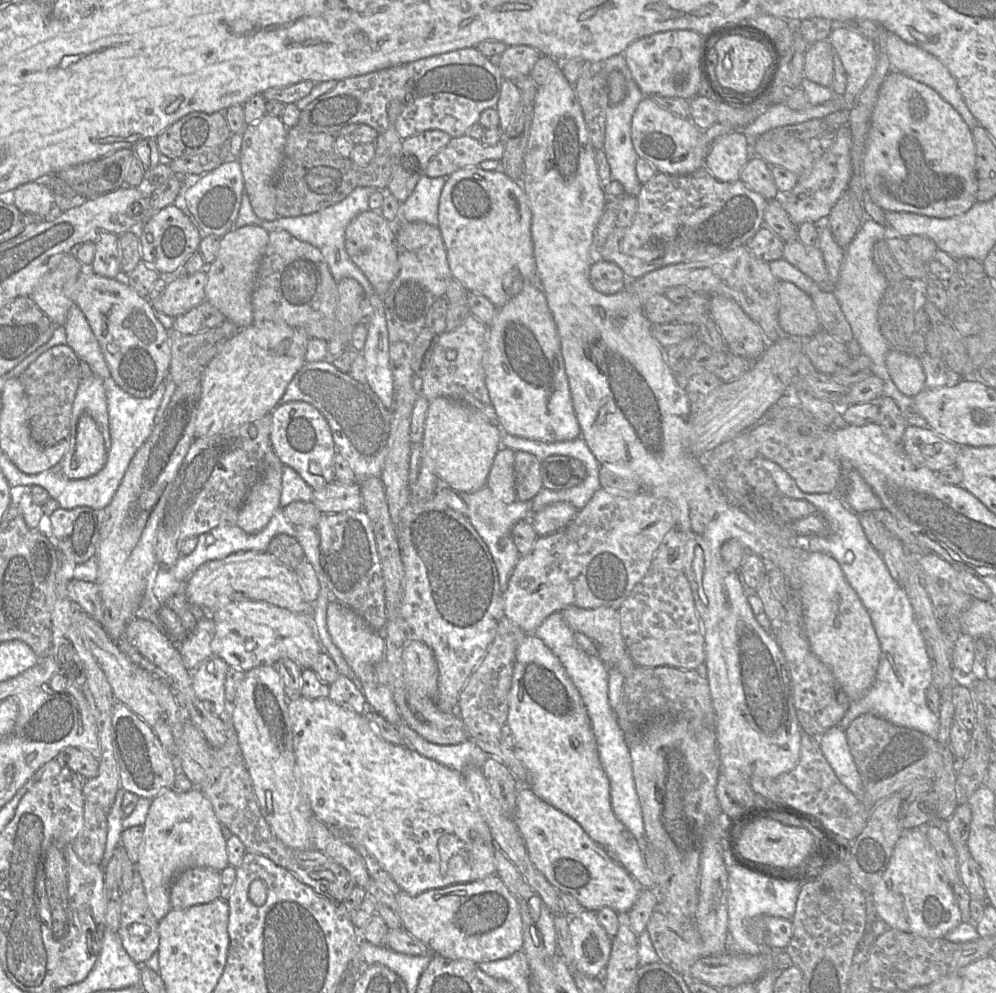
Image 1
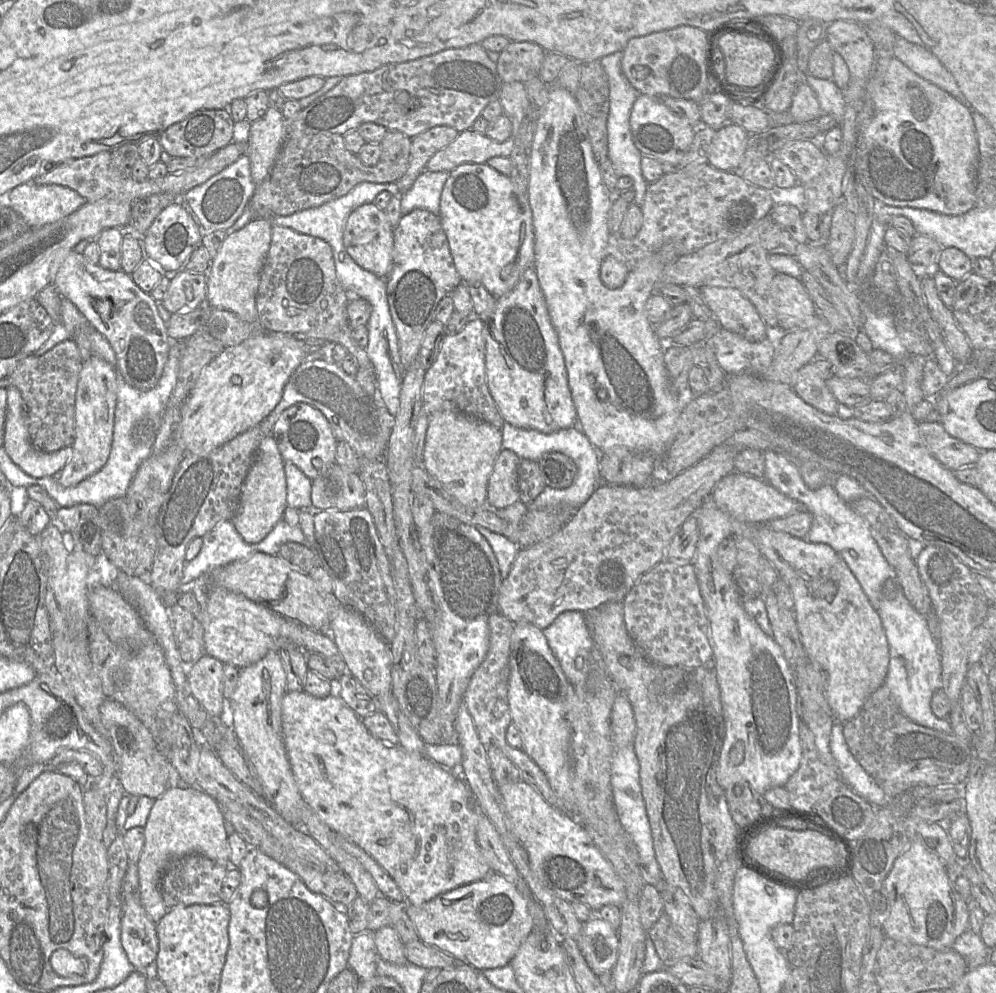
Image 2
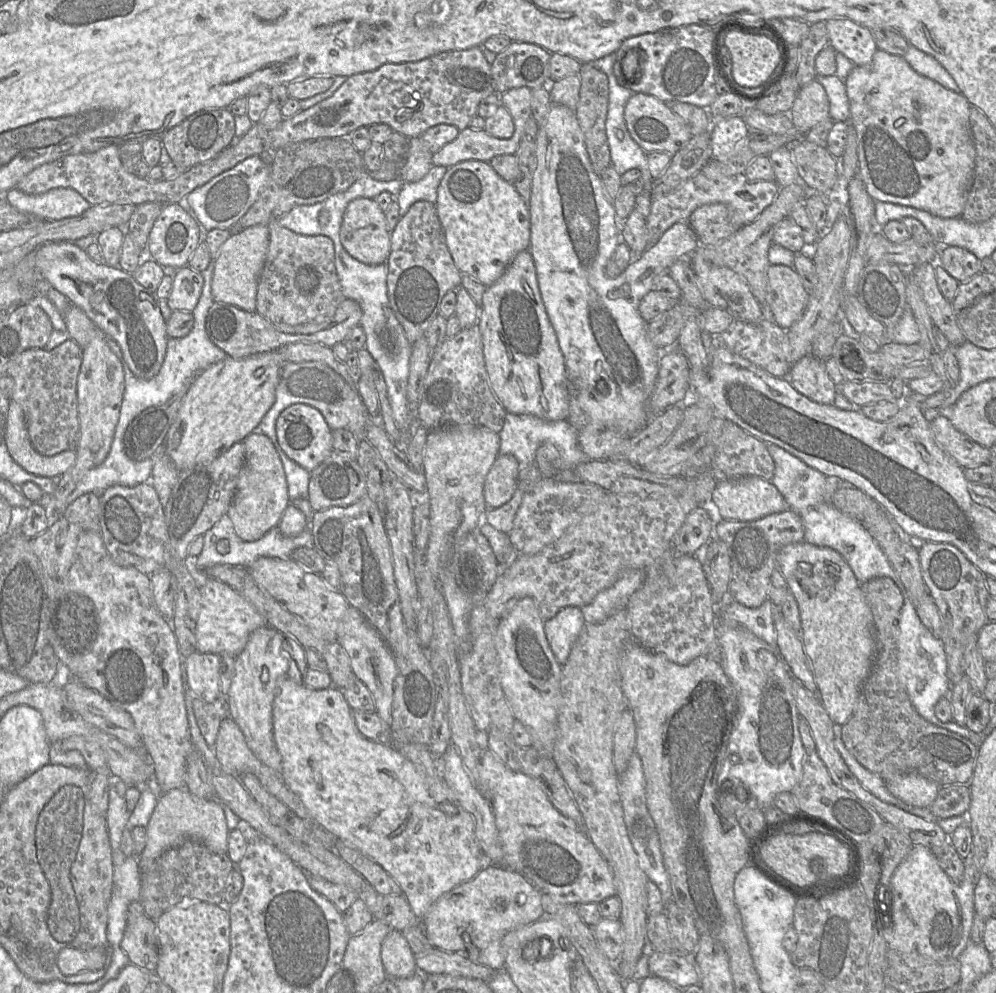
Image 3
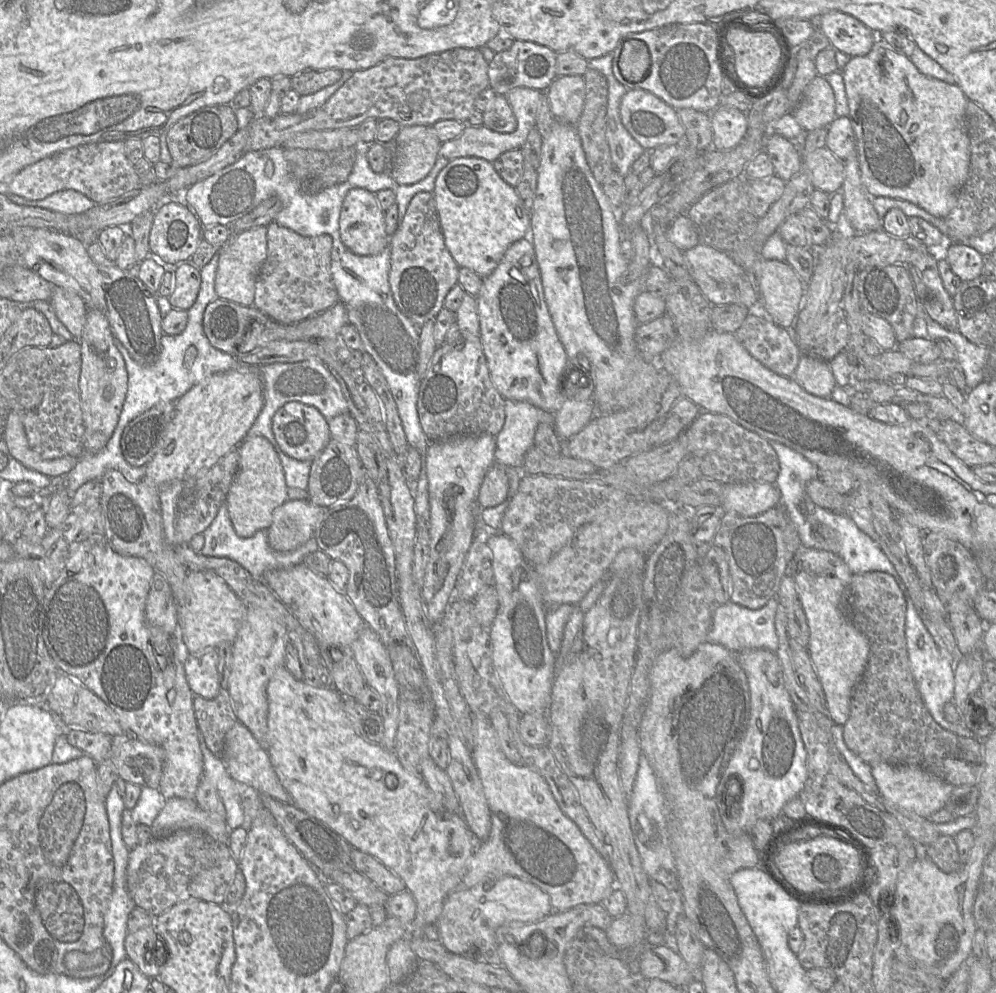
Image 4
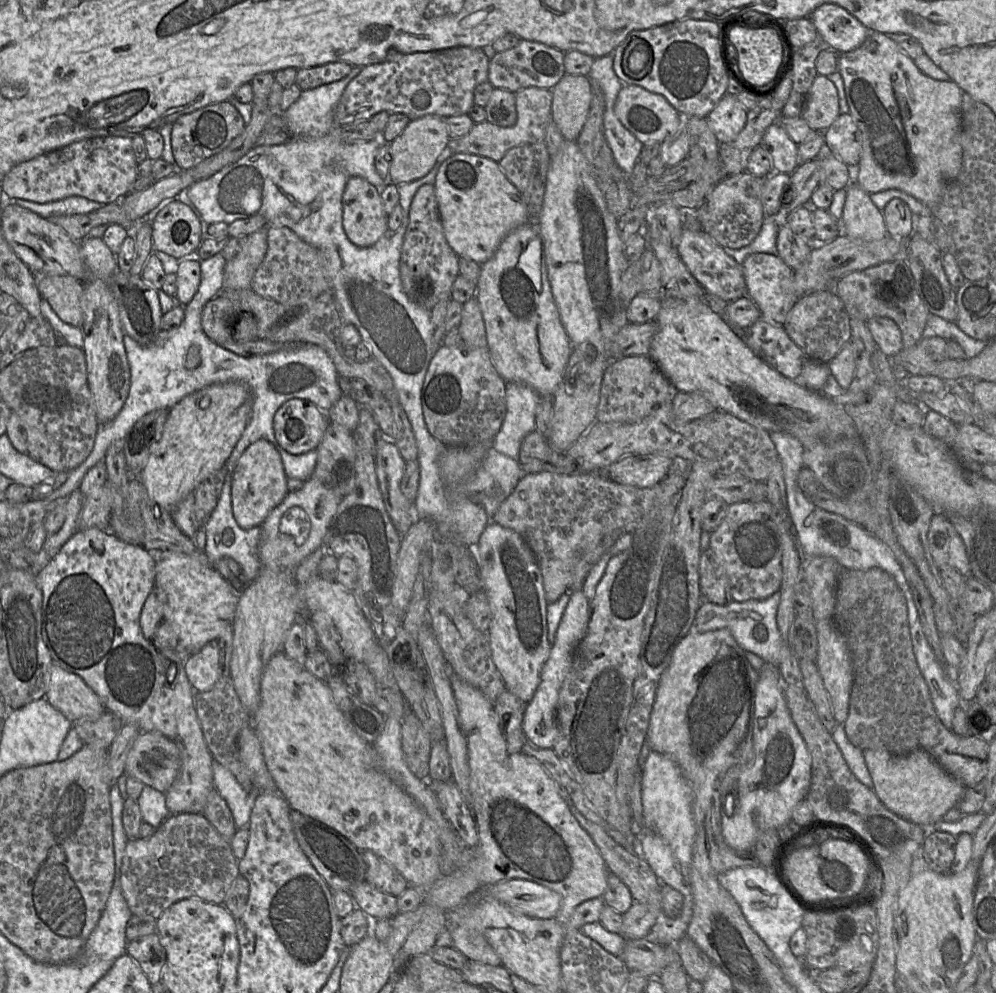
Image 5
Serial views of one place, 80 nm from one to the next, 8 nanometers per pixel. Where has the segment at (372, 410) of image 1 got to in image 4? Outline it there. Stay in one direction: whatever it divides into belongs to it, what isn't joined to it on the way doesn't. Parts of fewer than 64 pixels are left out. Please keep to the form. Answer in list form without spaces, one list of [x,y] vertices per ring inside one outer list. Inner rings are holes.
[[[308,359],[293,363],[273,363],[258,366],[263,384],[263,407],[248,430],[247,437],[263,436],[273,445],[280,448],[272,429],[272,420],[283,405],[288,402],[301,402],[316,407],[329,423],[333,417],[349,413],[348,405],[342,393],[341,386],[330,370],[320,361]]]

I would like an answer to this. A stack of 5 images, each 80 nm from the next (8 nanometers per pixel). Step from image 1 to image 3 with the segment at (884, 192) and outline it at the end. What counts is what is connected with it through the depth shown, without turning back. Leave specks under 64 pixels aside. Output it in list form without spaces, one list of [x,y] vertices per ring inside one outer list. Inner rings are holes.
[[[877,49],[872,61],[866,66],[854,66],[845,80],[847,96],[850,103],[849,122],[857,134],[858,175],[862,179],[868,194],[875,200],[890,202],[921,209],[942,218],[961,217],[968,192],[974,178],[976,151],[970,128],[971,104],[962,93],[945,88],[935,80],[915,71],[903,56],[890,54]]]

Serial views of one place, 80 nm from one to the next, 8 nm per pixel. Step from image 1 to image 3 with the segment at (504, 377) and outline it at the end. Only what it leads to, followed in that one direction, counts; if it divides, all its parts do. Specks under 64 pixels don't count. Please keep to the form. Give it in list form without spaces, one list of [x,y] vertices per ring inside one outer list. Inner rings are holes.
[[[529,250],[518,253],[503,275],[487,287],[479,307],[478,326],[489,381],[506,412],[566,420],[570,388],[565,359],[542,301]]]

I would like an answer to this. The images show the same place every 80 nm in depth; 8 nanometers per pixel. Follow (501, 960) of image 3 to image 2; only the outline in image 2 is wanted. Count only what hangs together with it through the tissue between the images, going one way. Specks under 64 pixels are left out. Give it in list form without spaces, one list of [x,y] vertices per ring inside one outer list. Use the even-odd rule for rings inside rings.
[[[492,871],[481,880],[439,894],[421,905],[407,904],[406,913],[414,924],[421,941],[451,954],[460,962],[483,971],[509,964],[521,944],[534,929],[528,903],[529,898],[525,897],[515,884],[501,874]]]

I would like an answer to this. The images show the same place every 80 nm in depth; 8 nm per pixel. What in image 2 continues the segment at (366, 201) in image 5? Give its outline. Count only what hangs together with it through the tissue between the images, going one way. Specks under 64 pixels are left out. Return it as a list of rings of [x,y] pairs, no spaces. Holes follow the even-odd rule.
[[[373,203],[361,205],[347,219],[343,233],[345,250],[361,268],[386,279],[393,268],[393,230],[385,211],[380,210]]]

